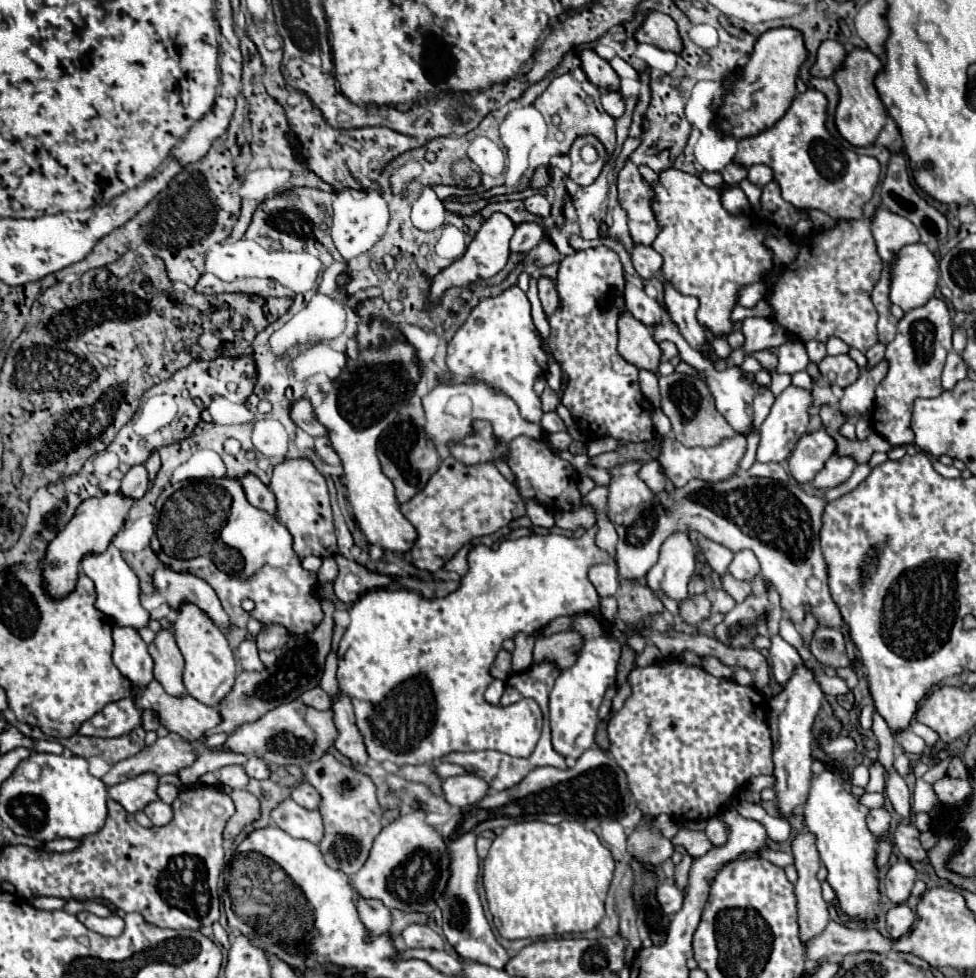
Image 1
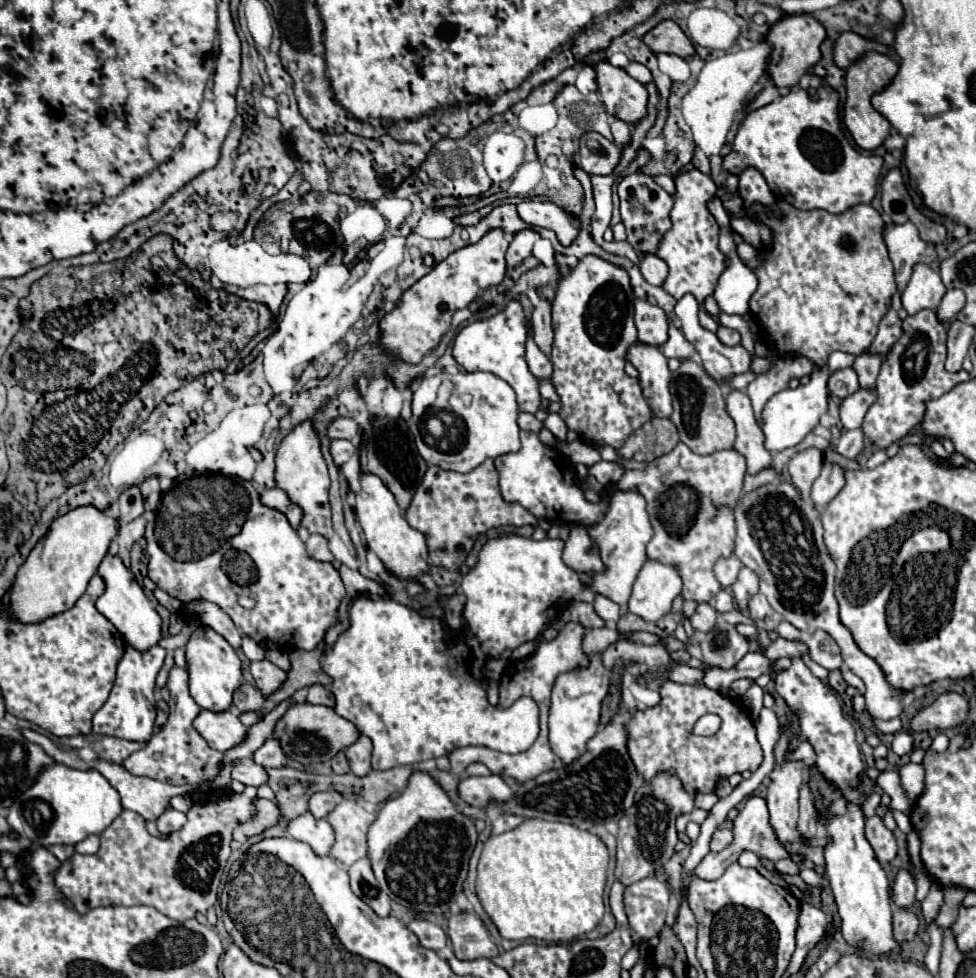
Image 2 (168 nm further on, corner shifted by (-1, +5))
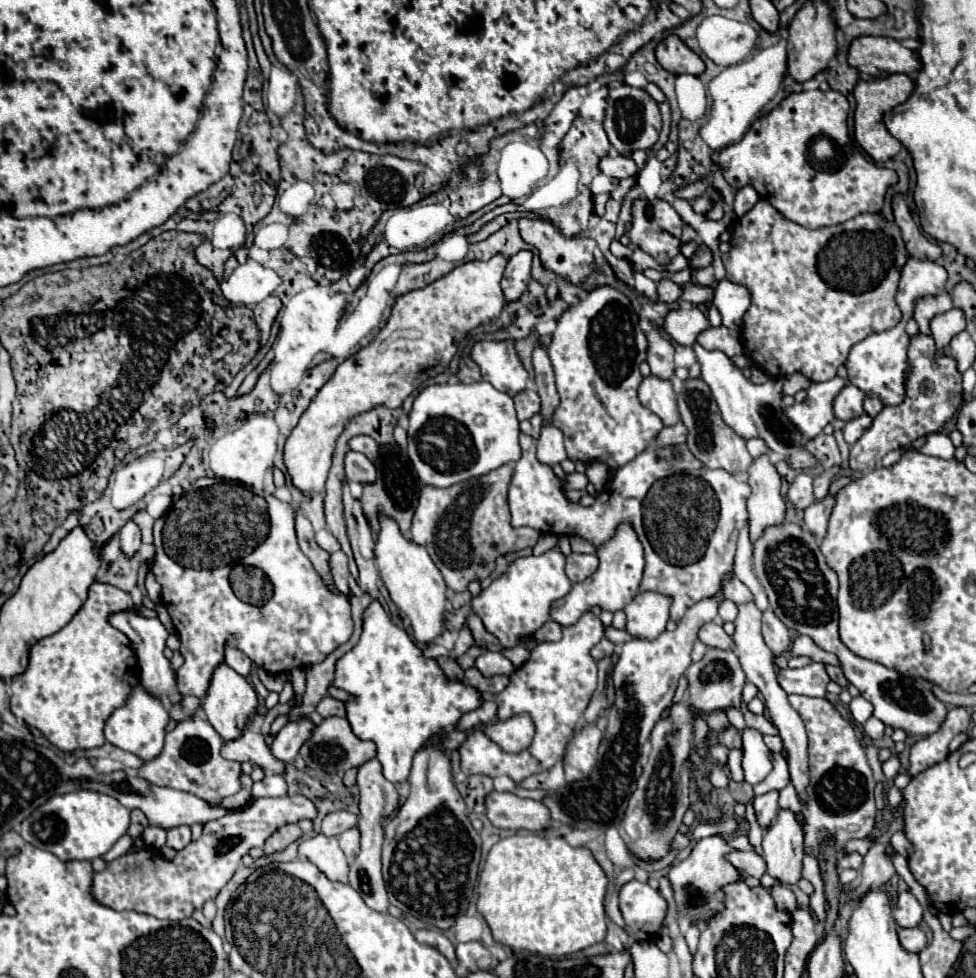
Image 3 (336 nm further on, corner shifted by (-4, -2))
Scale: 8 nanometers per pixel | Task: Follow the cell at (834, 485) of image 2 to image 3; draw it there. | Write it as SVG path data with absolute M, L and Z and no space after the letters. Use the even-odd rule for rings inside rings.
M827 495L821 501L815 501L811 507L805 509L805 525L817 537L817 541L821 541L825 537L827 521L829 521L833 505L835 505L835 497Z

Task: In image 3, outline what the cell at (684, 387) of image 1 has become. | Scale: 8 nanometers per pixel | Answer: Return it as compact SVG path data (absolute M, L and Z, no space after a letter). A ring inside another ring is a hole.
M687 379L683 391L677 395L677 407L681 421L687 427L687 447L689 451L709 469L725 469L735 475L741 475L753 461L745 447L745 439L739 437L723 419L709 387L701 379Z

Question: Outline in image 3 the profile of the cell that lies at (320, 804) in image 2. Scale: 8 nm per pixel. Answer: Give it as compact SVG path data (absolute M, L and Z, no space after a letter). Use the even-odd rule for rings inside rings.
M333 811L333 813L325 815L325 819L321 823L321 831L327 837L333 837L333 835L343 833L345 829L351 829L353 825L357 825L357 815L353 815L349 811Z

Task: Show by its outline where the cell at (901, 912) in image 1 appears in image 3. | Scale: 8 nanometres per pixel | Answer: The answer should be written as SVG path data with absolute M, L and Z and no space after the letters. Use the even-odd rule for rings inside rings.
M899 927L897 933L899 933L901 945L903 945L907 951L911 951L911 953L919 953L919 951L927 945L927 937L925 937L925 933L923 933L919 927L909 927L909 929Z

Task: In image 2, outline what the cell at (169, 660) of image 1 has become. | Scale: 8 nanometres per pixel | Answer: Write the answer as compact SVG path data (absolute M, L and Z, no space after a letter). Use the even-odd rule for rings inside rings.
M174 666L170 670L168 678L168 690L170 690L170 716L164 724L162 732L154 734L152 740L138 752L134 752L122 766L132 772L134 776L148 776L160 782L170 782L172 786L180 784L204 784L214 780L222 770L224 754L218 750L212 750L208 742L194 730L192 722L200 714L200 706L192 700L188 692L188 672L186 668Z

